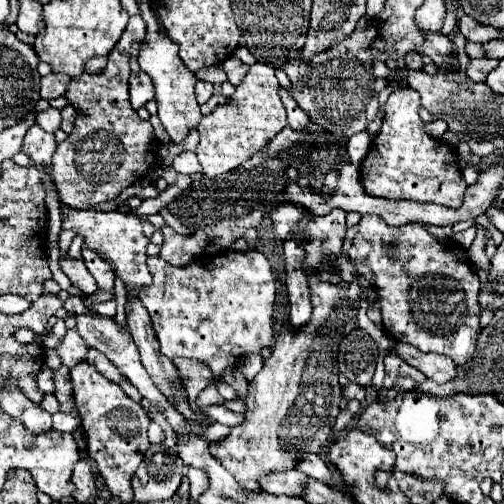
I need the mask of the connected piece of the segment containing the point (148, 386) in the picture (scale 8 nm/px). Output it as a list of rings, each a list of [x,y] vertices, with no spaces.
[[[80,314],[80,316],[76,316],[76,330],[78,330],[78,334],[88,342],[88,346],[104,352],[104,354],[108,356],[108,360],[114,362],[116,368],[120,368],[120,372],[138,388],[138,392],[140,392],[142,396],[146,396],[152,404],[158,404],[158,406],[164,408],[164,412],[166,412],[166,416],[168,416],[168,422],[170,422],[170,426],[172,426],[172,430],[174,430],[176,434],[180,434],[180,432],[184,430],[184,416],[166,402],[164,394],[160,394],[160,390],[156,390],[156,384],[152,382],[152,378],[148,378],[148,372],[144,370],[144,366],[142,366],[142,362],[140,362],[140,354],[138,354],[138,348],[136,348],[134,340],[132,340],[130,332],[120,330],[114,318],[90,316],[90,314]]]

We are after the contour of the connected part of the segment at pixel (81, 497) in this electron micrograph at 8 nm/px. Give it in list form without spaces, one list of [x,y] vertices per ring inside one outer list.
[[[80,458],[80,462],[74,468],[74,500],[84,502],[84,500],[92,500],[96,498],[96,476],[92,474],[92,466],[90,466],[90,458]]]

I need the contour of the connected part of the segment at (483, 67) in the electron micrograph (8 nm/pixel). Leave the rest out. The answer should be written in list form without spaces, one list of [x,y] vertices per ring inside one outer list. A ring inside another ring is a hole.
[[[482,58],[482,60],[470,60],[466,72],[468,72],[468,78],[472,82],[484,82],[486,76],[498,66],[498,60],[494,58]]]

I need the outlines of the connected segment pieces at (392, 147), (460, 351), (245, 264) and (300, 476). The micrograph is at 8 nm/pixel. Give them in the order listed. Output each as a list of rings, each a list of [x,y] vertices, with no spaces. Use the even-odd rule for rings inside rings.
[[[408,88],[408,90],[396,90],[390,94],[388,102],[386,102],[386,114],[384,114],[384,122],[380,132],[374,136],[370,152],[366,154],[362,166],[360,166],[360,180],[364,186],[364,192],[368,196],[380,196],[380,198],[406,198],[406,200],[428,200],[434,204],[444,204],[449,208],[460,208],[462,198],[464,198],[464,190],[466,190],[466,182],[460,174],[460,166],[458,166],[458,154],[454,152],[456,148],[432,138],[426,134],[424,130],[424,122],[420,118],[420,94],[416,94],[416,90]]]
[[[364,214],[358,222],[358,234],[354,236],[348,256],[374,270],[382,324],[394,340],[408,342],[422,352],[436,352],[436,354],[450,356],[458,366],[468,362],[468,358],[472,356],[472,350],[476,350],[476,342],[480,334],[480,304],[478,304],[480,282],[472,270],[472,264],[466,252],[456,242],[452,242],[450,238],[438,240],[424,226],[416,222],[392,228],[384,224],[380,216]],[[386,244],[394,244],[398,250],[392,256],[388,256],[384,252]]]
[[[232,252],[198,258],[188,266],[172,266],[160,256],[148,258],[154,278],[152,286],[140,292],[140,302],[148,310],[160,352],[166,358],[186,356],[206,362],[220,378],[226,366],[250,352],[272,346],[274,340],[274,274],[262,252]]]
[[[288,470],[284,474],[270,474],[260,480],[260,486],[268,494],[284,494],[284,496],[300,496],[306,490],[308,476],[300,470]]]

